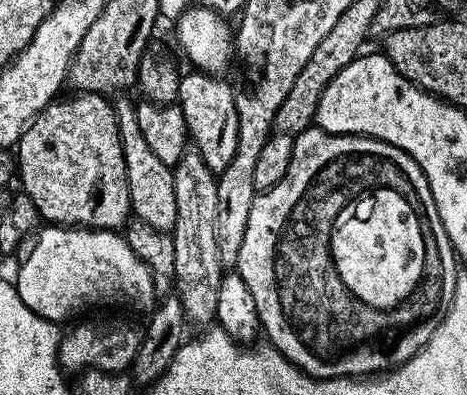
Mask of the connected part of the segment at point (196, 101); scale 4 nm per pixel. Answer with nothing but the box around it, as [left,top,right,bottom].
[176,71,239,175]

